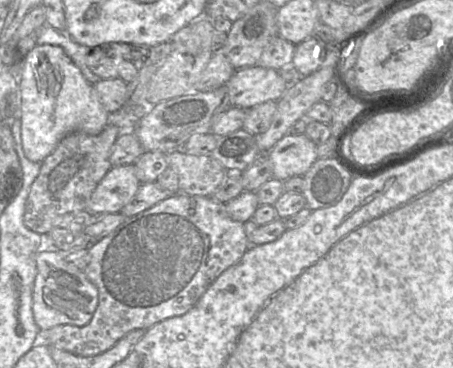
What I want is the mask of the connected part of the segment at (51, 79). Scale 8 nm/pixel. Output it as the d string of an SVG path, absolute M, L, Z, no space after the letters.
M36 45L23 58L21 91L21 139L25 156L32 162L41 163L60 141L73 132L97 135L107 126L109 113L100 103L95 89L64 49L57 45Z

